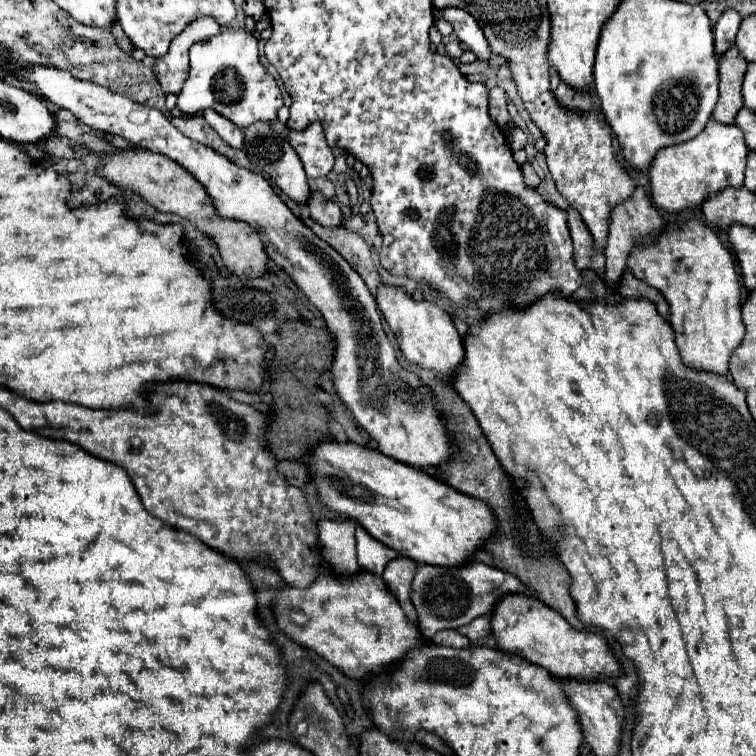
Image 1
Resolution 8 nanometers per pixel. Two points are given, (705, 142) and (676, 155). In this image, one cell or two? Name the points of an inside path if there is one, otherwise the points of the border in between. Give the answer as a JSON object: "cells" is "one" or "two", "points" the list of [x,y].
{"cells":"one","points":[[690,148]]}

